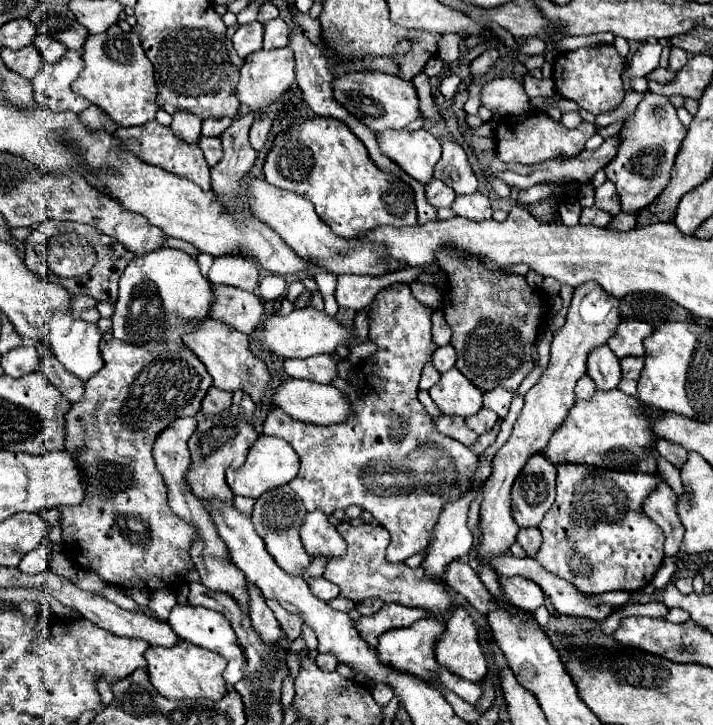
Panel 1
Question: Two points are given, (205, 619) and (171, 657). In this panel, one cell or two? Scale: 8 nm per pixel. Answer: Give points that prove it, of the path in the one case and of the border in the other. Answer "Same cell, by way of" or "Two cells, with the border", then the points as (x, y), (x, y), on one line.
Two cells, with the border (179, 639), (188, 640), (188, 642), (200, 646), (200, 648), (211, 650), (223, 656), (227, 660), (227, 666), (223, 673), (227, 683)

